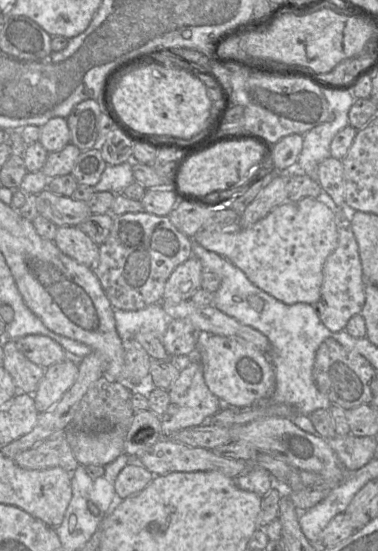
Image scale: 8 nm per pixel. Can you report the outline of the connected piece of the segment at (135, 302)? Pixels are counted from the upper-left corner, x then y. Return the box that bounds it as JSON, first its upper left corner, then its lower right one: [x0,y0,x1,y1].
[93,211,192,311]

